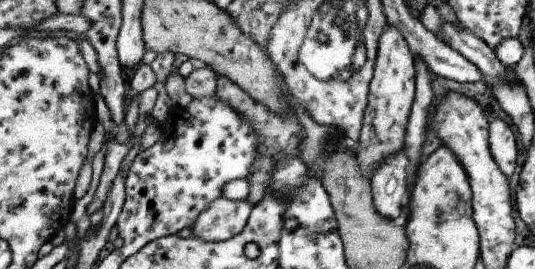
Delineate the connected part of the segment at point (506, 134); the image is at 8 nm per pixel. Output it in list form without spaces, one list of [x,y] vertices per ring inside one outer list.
[[[495,119],[490,123],[488,136],[490,151],[493,160],[506,177],[513,176],[517,166],[519,150],[515,138],[516,135],[503,120]]]

